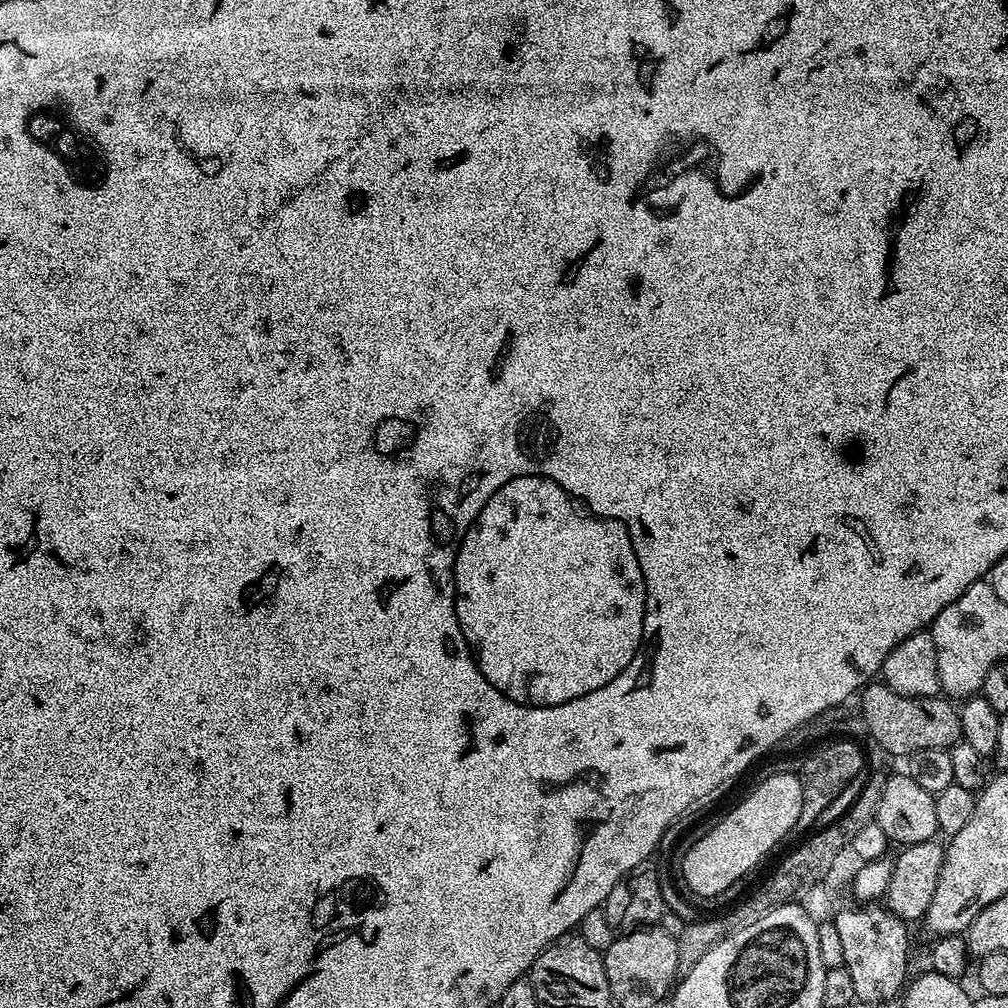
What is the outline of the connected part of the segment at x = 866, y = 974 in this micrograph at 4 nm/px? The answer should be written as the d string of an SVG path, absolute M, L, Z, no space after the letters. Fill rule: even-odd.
M860 906L858 914L850 914L850 918L854 918L856 924L846 934L842 934L842 966L850 970L854 990L886 988L890 976L901 976L907 981L910 976L909 925L884 906Z

